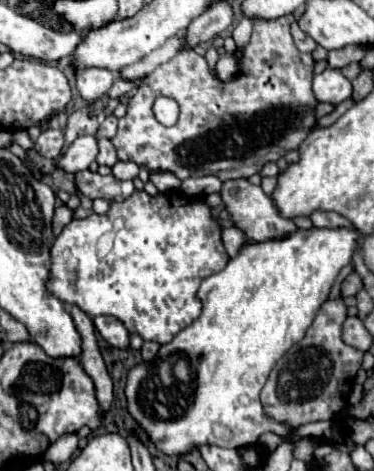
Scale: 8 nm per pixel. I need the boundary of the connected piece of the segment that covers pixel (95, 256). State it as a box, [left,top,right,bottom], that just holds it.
[47,190,227,344]

